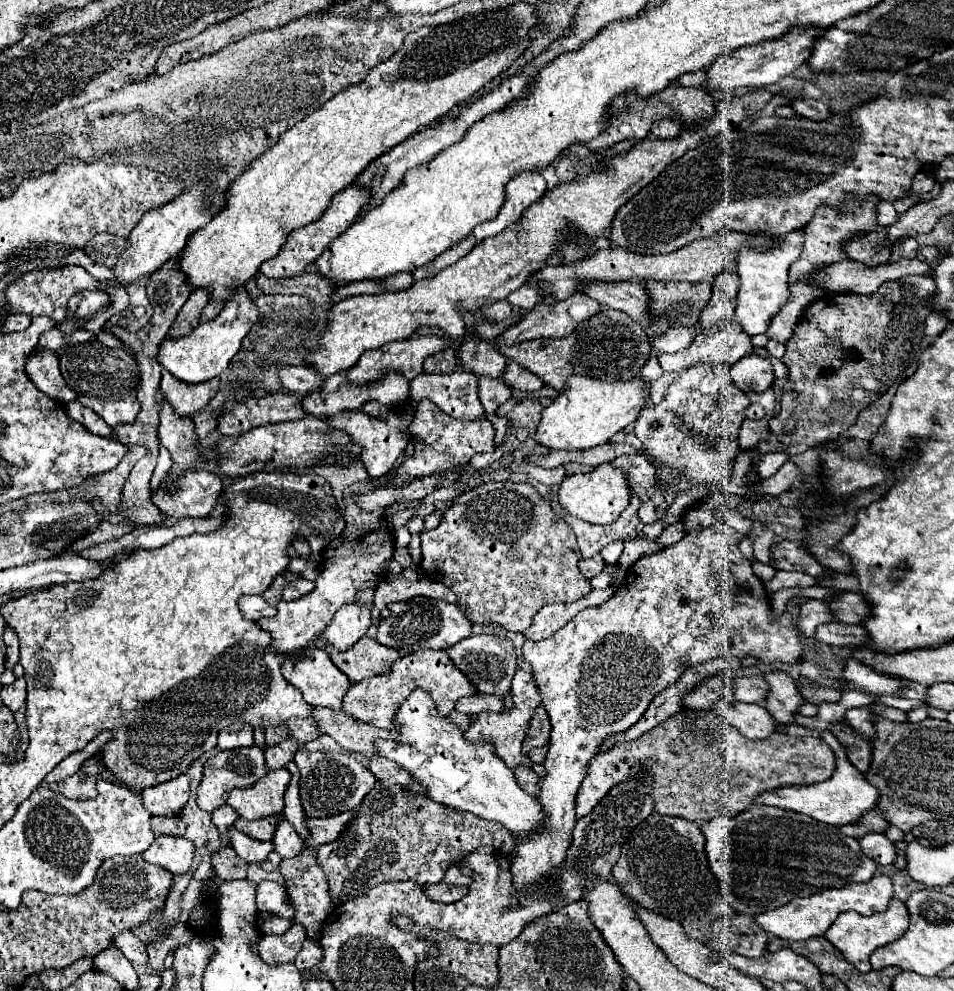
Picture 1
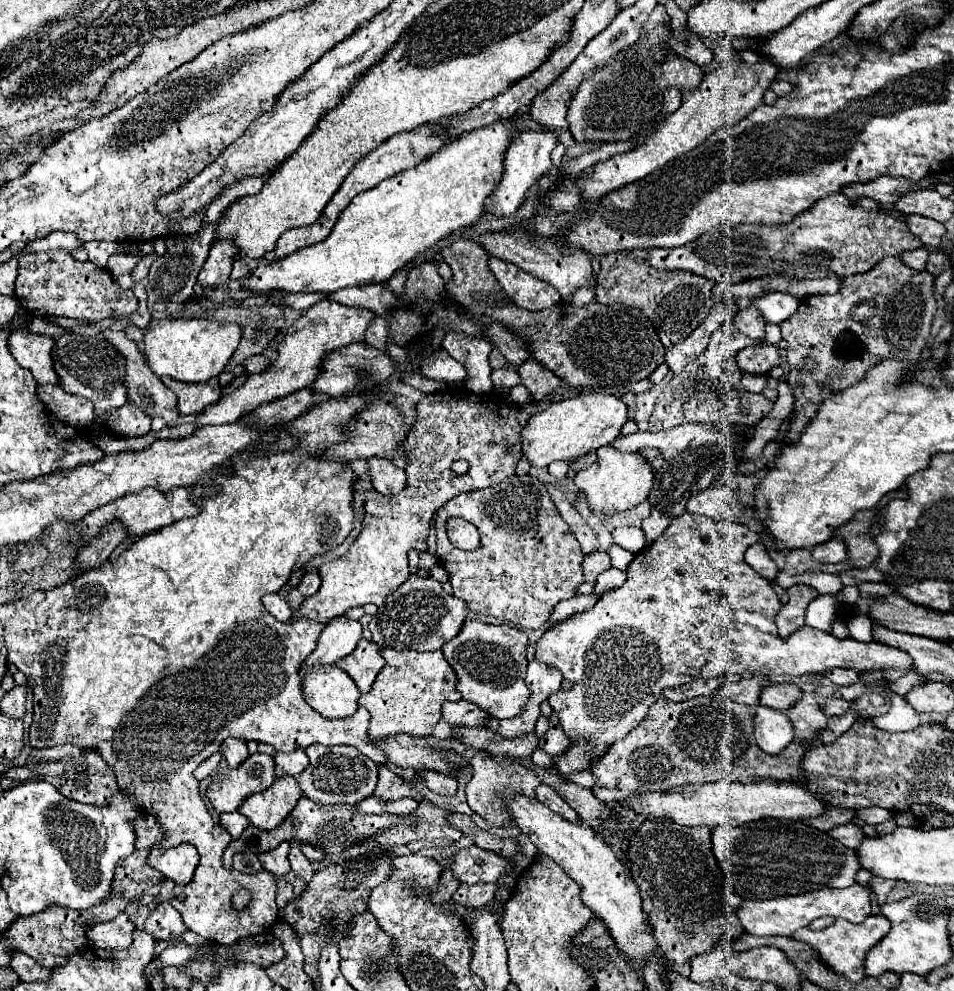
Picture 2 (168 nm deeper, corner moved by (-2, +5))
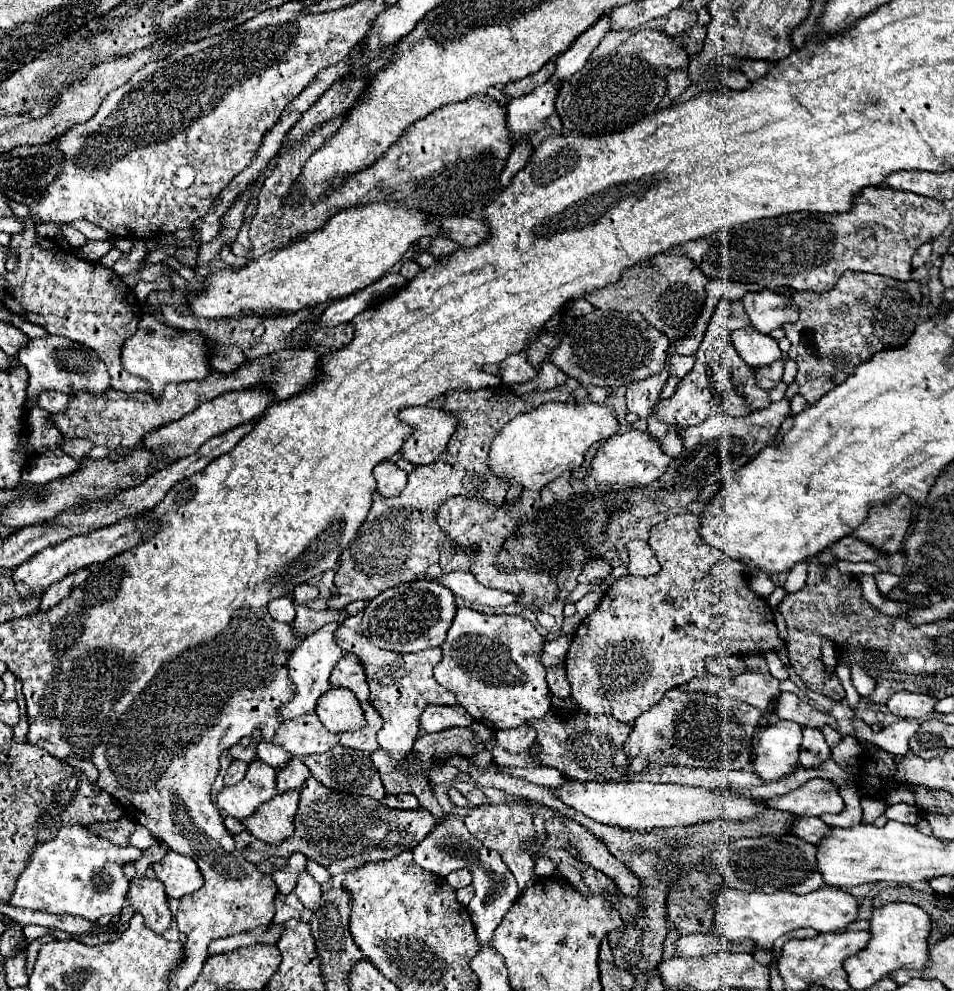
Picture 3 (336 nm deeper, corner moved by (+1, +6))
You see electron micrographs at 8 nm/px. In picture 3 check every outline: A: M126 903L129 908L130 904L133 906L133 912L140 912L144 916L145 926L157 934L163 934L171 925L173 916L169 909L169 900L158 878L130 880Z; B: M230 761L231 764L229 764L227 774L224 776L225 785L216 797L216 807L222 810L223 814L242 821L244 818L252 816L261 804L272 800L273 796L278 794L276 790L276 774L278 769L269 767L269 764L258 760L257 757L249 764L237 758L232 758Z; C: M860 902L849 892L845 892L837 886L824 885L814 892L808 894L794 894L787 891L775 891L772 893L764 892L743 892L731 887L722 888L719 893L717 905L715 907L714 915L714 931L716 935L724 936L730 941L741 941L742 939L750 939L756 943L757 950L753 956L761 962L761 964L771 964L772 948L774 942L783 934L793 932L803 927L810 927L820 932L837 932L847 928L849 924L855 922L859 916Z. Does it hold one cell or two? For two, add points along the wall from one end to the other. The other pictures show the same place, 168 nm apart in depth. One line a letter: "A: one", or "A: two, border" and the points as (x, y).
A: one
B: two, border (248, 764), (240, 780), (225, 785)
C: one

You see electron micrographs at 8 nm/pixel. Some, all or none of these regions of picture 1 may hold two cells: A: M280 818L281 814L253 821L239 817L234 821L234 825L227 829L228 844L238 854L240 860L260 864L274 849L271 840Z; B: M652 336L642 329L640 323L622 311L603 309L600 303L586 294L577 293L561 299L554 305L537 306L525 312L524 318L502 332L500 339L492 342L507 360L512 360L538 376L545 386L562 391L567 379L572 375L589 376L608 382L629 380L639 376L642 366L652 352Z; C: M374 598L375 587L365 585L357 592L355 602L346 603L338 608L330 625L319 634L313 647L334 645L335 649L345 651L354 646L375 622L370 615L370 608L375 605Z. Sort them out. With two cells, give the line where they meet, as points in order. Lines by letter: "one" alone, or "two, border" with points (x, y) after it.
A: two, border (233, 826), (259, 840), (270, 841)
B: two, border (602, 308), (563, 337), (527, 339), (511, 345), (501, 344), (499, 348)
C: one

